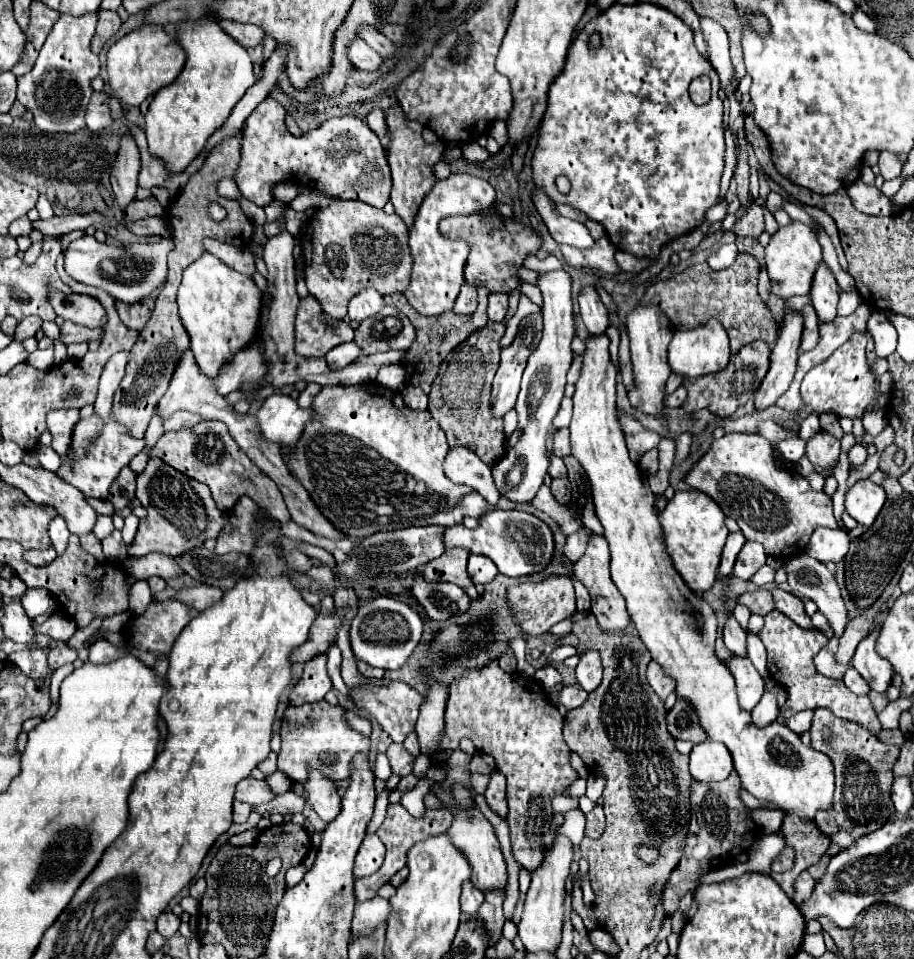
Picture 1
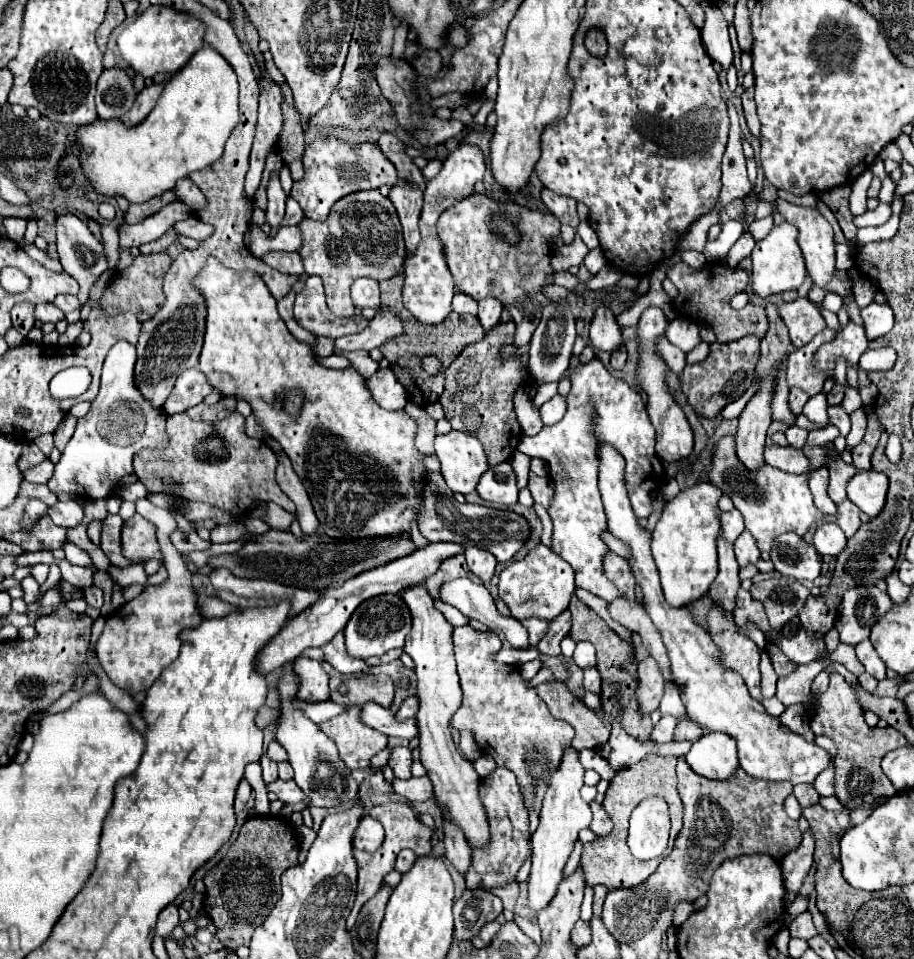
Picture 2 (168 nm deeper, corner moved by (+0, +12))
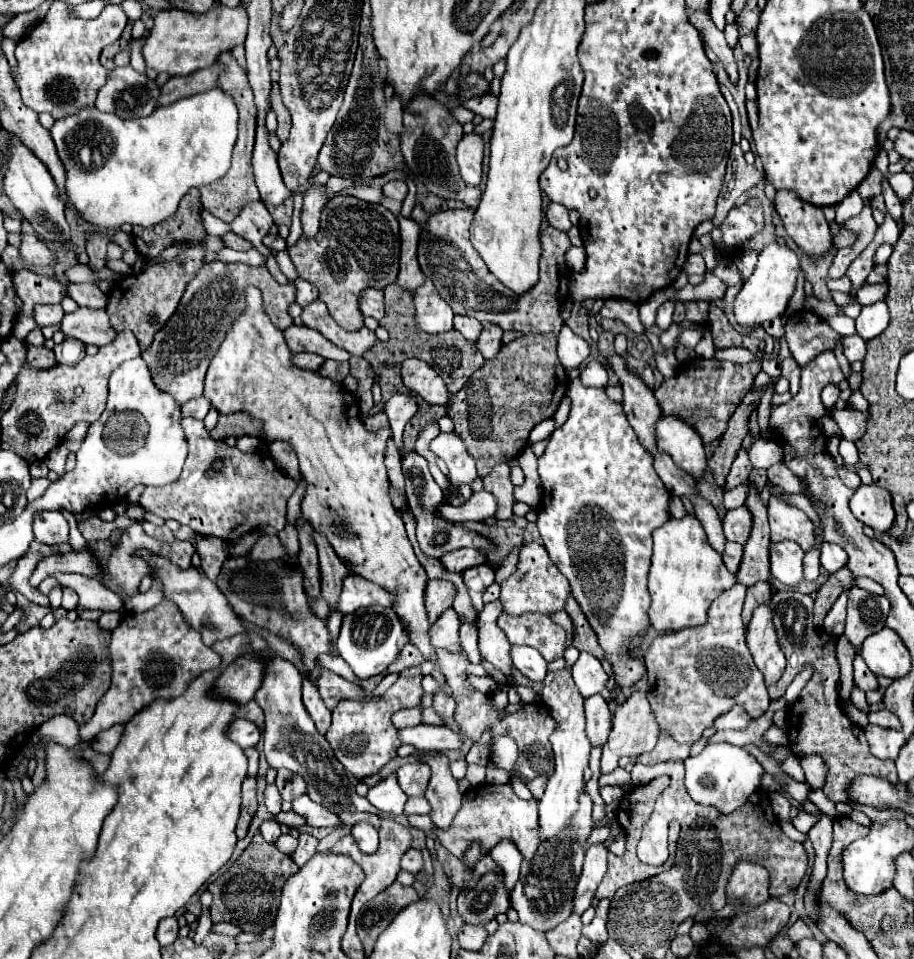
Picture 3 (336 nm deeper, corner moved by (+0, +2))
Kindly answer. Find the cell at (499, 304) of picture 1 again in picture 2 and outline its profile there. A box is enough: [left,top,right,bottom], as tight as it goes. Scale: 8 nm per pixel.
[477,297,503,331]

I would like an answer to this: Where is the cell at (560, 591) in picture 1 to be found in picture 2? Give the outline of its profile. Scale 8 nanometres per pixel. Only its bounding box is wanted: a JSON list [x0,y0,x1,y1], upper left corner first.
[499,543,575,621]

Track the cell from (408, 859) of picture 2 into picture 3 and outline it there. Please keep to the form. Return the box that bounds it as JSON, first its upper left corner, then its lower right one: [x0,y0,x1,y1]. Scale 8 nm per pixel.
[401,849,423,875]

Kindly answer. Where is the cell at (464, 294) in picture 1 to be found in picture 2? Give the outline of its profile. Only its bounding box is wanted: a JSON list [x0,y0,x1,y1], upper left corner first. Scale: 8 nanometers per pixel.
[453,293,477,315]

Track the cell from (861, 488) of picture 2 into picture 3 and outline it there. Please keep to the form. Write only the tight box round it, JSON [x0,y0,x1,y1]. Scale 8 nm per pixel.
[851,485,895,533]

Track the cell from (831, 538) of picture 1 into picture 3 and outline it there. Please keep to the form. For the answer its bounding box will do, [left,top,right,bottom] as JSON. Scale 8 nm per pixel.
[821,543,847,573]

